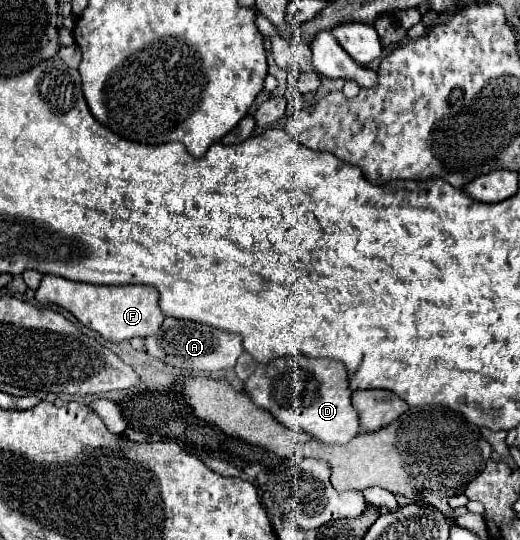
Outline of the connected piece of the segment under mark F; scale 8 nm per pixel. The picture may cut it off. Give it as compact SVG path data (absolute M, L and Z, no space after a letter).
M45 275L35 299L43 305L57 303L71 311L79 323L97 331L109 341L125 341L131 337L149 337L157 333L165 315L159 309L159 291L151 285L89 285L79 281L69 281L57 275Z

